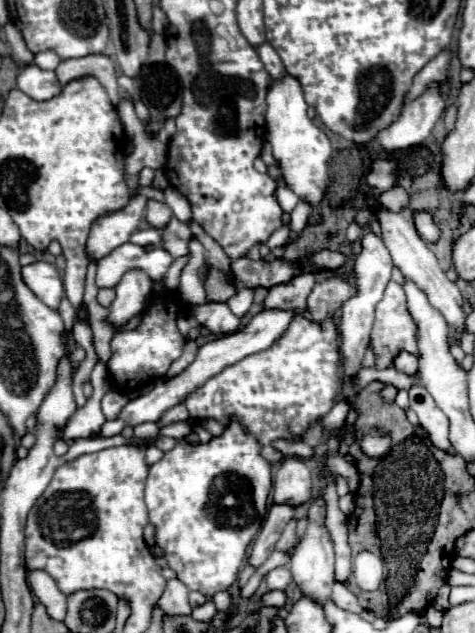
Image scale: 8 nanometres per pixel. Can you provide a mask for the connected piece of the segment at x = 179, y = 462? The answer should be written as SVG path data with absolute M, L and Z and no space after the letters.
M231 419L225 431L219 437L211 437L207 443L179 439L161 461L151 465L145 487L149 521L155 527L155 543L163 551L167 565L177 573L177 579L191 591L229 591L237 583L247 547L259 533L267 515L271 485L271 465L261 457L259 439L245 431L237 419Z

